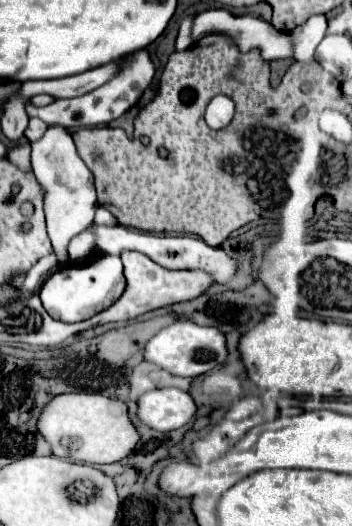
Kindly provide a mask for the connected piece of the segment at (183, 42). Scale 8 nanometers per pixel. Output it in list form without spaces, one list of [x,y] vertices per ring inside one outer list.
[[[192,16],[182,20],[180,32],[178,32],[178,38],[176,38],[176,50],[186,50],[192,44],[192,40],[190,40],[190,24],[192,24]]]

